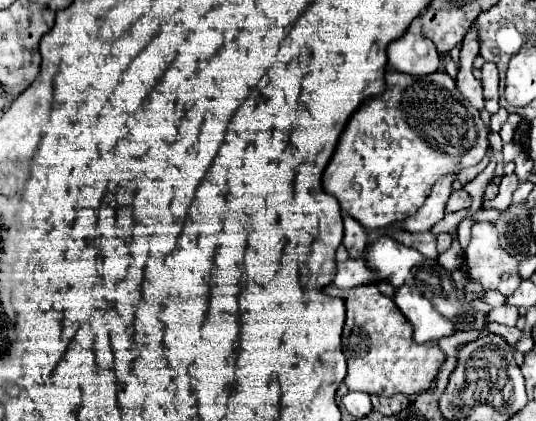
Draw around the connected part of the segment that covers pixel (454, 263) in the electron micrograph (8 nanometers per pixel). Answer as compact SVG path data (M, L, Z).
M453 233L453 237L455 237L455 243L445 253L441 253L439 259L437 259L439 265L447 273L453 273L453 271L457 271L457 269L463 267L463 253L461 253L461 247L459 247L459 241L457 241L457 233Z

